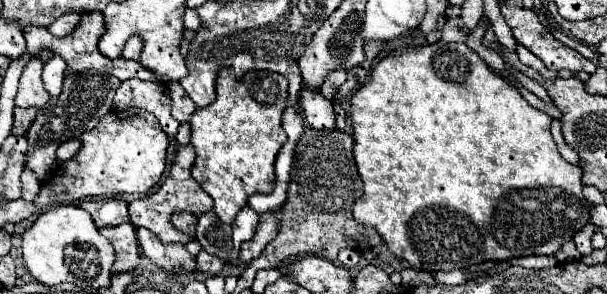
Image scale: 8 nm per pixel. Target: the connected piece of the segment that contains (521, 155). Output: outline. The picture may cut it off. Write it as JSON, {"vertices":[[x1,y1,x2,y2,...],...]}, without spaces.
{"vertices":[[434,43,409,48,400,55,386,55,372,71,370,83,358,89,352,97,350,107,352,131,354,131,354,159,358,165,360,179,364,183,362,197,354,203,354,219,358,223,374,227,386,241,392,255,406,259,416,269,426,271,452,271,458,267,480,265,486,261,504,261,528,255,554,255,560,247,574,237,588,221,590,209,582,195,582,169,564,161,550,135,552,117,532,105,500,75,488,69,488,65,464,43]]}

